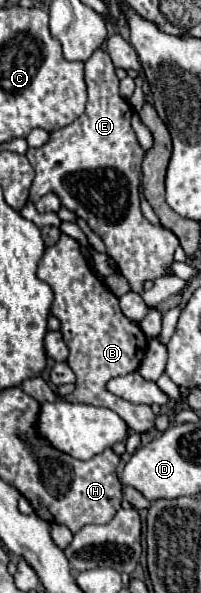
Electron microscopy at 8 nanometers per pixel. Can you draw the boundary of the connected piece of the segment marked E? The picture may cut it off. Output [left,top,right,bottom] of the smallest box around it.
[26,49,178,293]

